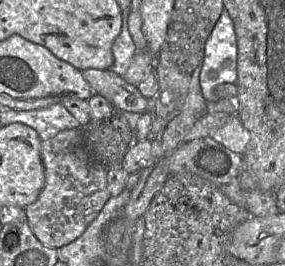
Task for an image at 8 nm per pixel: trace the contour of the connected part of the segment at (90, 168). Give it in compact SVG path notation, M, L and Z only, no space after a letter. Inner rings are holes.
M65 129L41 142L45 186L38 199L25 208L27 222L45 246L60 248L77 239L111 197L107 188L108 169L91 156L82 130Z

